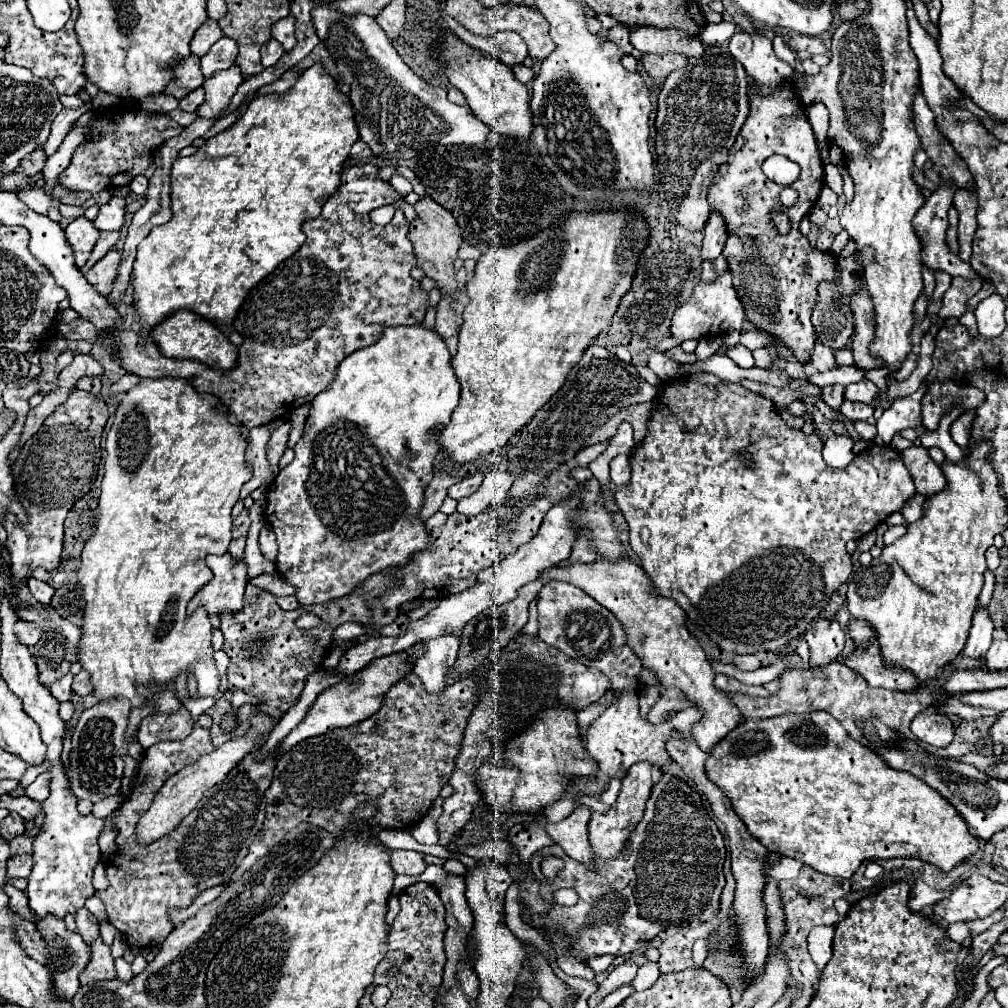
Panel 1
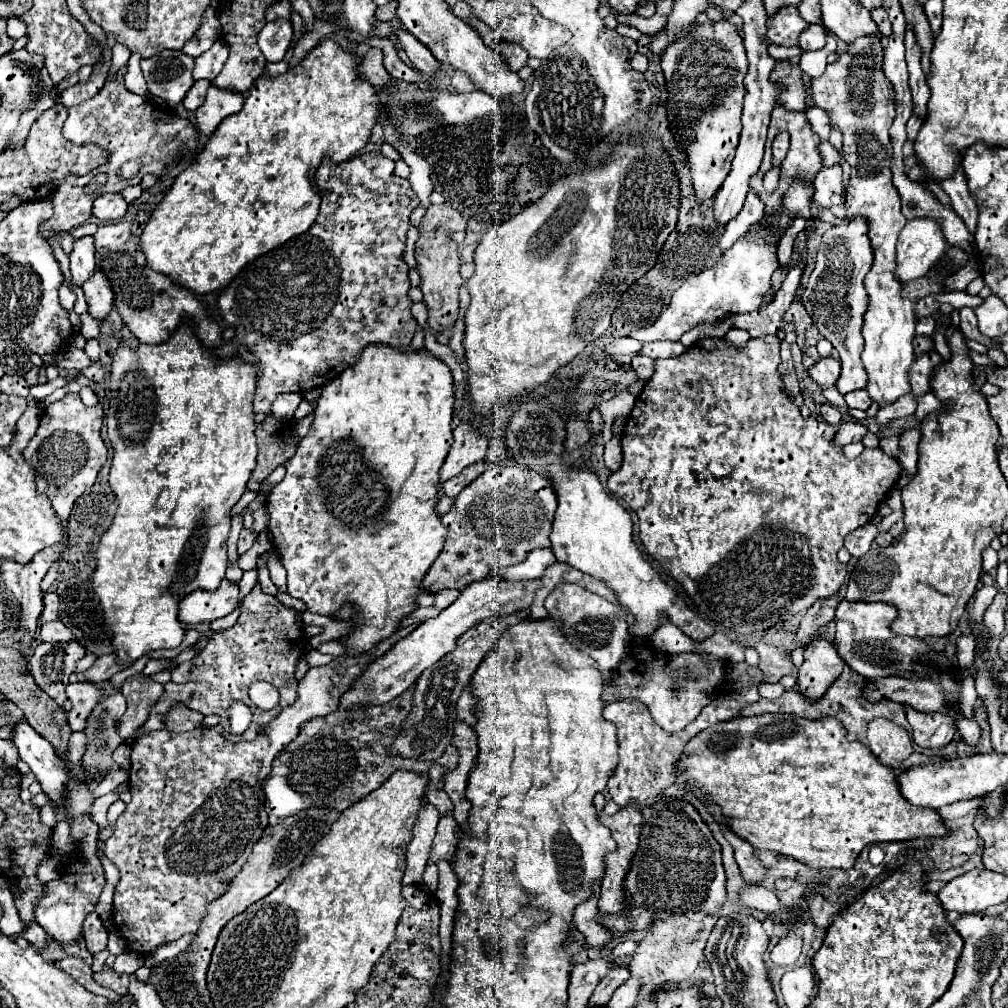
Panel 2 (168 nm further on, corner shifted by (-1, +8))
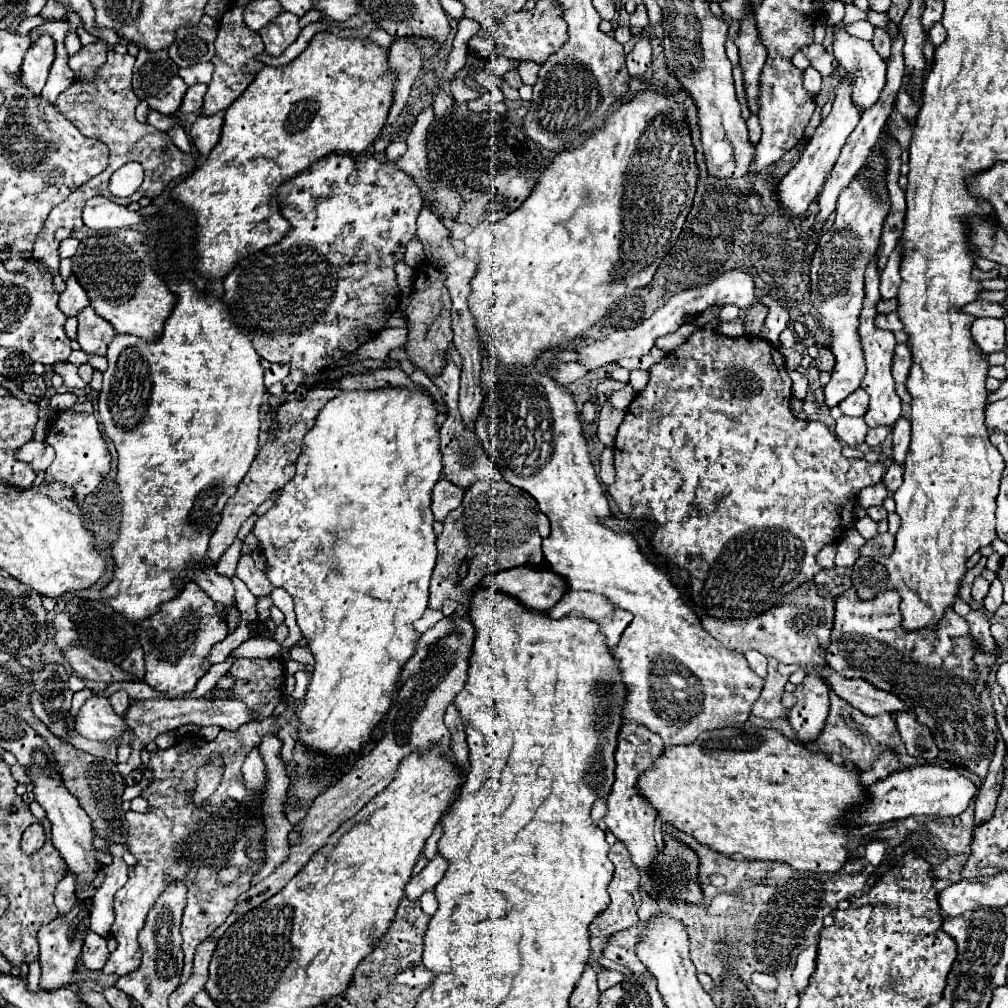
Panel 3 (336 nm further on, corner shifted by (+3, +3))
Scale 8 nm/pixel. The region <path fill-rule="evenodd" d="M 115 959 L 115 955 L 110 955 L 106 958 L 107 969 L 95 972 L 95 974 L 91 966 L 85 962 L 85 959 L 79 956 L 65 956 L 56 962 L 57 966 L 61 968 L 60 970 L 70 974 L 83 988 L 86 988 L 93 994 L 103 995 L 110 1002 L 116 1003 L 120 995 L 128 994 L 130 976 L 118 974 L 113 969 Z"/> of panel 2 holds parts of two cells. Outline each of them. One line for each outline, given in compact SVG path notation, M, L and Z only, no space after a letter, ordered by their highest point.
M70 955L65 956L56 962L57 966L61 968L60 970L70 974L76 982L81 984L83 988L89 990L89 992L96 995L103 995L105 998L108 998L110 1002L117 1002L118 996L115 991L104 988L104 986L100 986L100 984L97 984L97 982L93 980L93 970L91 969L91 966L85 962L85 959L80 958L79 956Z
M110 955L106 958L106 963L108 964L107 969L95 972L95 974L93 974L93 980L95 980L97 984L100 984L100 986L115 991L116 995L119 997L120 995L128 994L130 976L118 974L113 969L113 962L115 962L115 959L115 955Z

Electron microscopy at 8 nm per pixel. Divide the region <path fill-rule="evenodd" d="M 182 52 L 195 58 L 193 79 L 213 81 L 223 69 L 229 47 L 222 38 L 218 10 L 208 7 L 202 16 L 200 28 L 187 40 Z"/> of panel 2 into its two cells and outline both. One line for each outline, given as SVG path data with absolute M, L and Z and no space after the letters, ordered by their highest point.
M208 7L202 16L200 28L187 40L182 52L193 58L199 57L213 47L219 37L222 37L222 28L218 10Z
M219 37L207 52L195 58L193 79L207 79L213 81L223 69L225 61L229 57L229 47L224 43L223 38Z

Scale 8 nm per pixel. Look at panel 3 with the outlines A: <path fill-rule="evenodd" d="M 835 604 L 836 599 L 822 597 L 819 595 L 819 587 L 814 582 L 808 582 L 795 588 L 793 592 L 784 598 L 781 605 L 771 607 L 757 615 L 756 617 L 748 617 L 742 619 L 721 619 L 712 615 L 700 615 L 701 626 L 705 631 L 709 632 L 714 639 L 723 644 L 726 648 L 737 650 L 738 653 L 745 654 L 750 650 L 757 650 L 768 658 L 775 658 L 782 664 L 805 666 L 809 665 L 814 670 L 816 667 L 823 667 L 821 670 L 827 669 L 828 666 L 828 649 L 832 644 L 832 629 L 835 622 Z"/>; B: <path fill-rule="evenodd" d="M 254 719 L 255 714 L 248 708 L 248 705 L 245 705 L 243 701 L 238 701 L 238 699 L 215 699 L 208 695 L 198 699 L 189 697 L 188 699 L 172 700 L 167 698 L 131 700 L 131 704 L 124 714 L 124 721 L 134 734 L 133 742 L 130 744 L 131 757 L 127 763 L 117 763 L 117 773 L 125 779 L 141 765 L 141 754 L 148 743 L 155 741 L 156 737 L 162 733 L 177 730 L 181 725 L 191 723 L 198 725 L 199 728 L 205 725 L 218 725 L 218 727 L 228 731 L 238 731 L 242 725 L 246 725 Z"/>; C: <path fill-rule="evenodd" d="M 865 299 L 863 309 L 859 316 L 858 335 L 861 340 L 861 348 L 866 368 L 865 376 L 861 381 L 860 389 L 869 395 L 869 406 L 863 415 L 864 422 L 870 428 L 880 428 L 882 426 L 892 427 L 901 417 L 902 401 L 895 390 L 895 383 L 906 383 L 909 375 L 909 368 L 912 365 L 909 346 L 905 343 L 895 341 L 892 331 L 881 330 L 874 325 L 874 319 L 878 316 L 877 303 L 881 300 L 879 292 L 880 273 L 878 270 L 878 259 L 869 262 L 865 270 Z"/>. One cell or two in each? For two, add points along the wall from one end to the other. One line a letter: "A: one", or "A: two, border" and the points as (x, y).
A: one
B: one
C: two, border (897, 342), (893, 350), (890, 366), (891, 376), (895, 382)

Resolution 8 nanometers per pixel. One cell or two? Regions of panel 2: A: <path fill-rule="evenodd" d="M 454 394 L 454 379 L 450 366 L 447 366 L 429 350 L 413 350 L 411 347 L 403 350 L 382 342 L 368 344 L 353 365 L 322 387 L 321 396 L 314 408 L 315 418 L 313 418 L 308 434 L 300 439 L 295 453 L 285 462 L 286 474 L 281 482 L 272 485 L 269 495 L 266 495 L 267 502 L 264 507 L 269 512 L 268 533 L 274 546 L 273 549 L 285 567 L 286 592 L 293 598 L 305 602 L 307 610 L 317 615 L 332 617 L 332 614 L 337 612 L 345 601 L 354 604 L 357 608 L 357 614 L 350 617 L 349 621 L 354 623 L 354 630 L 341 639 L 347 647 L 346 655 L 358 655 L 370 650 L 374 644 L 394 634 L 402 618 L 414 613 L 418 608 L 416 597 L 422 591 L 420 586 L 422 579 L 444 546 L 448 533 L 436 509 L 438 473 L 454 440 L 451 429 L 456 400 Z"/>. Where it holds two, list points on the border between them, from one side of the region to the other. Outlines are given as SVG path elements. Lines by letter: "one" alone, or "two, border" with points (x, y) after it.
A: one

